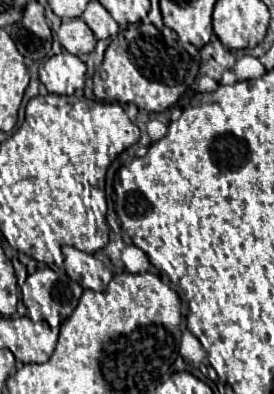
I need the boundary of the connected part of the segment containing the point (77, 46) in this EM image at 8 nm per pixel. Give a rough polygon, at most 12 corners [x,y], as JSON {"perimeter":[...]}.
{"perimeter":[[81,17],[59,27],[61,45],[73,53],[91,53],[95,35]]}

